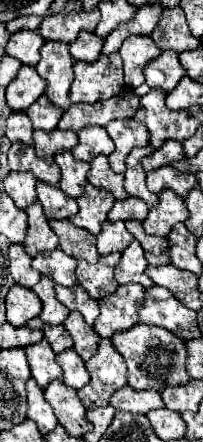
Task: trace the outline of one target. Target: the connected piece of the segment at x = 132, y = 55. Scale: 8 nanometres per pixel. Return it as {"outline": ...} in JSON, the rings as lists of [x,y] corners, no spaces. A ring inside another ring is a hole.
{"outline":[[[128,36],[120,48],[120,56],[124,60],[124,82],[132,88],[144,84],[142,68],[156,56],[160,56],[160,48],[152,42],[150,36]]]}

